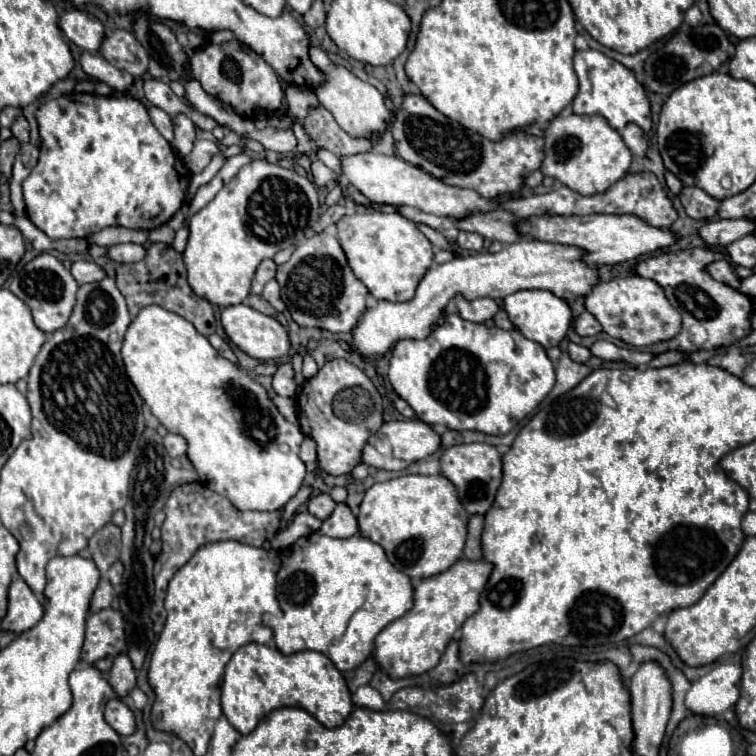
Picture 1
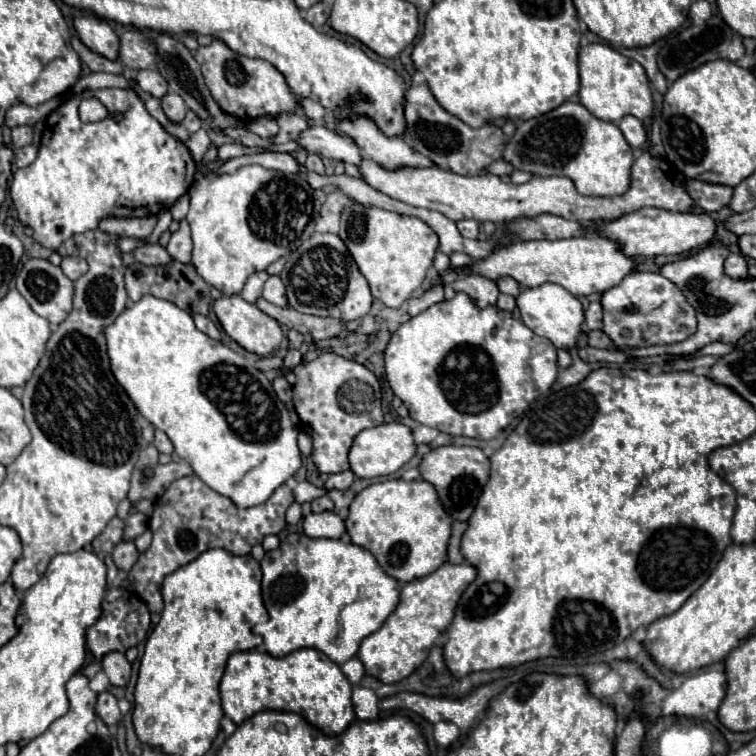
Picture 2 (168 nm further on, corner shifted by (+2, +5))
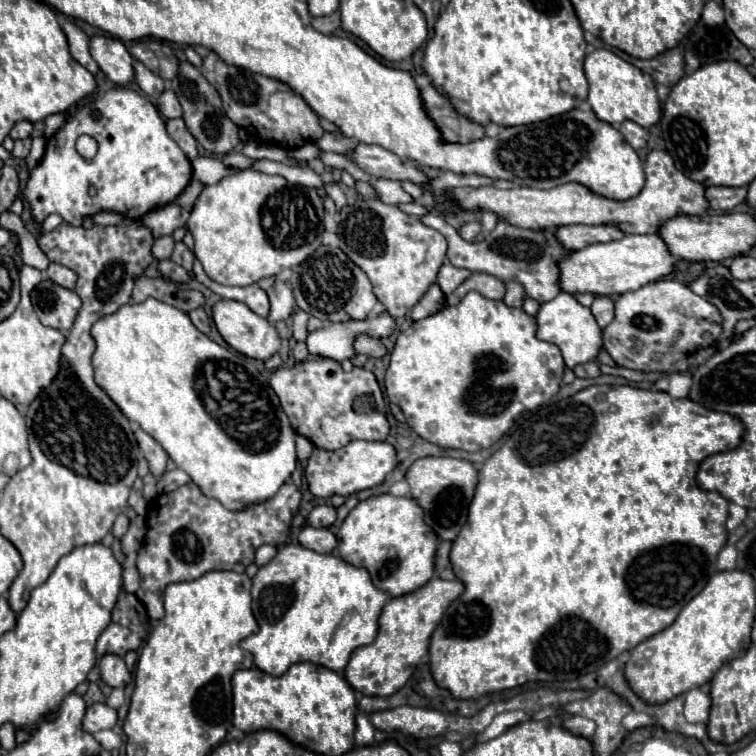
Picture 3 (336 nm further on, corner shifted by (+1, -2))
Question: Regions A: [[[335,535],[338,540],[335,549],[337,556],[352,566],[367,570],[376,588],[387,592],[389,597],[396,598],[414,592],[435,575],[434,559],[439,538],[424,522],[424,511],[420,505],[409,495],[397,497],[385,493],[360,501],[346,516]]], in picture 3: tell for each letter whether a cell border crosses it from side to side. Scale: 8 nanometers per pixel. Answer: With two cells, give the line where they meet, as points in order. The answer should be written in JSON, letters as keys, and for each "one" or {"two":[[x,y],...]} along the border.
{"A":"one"}

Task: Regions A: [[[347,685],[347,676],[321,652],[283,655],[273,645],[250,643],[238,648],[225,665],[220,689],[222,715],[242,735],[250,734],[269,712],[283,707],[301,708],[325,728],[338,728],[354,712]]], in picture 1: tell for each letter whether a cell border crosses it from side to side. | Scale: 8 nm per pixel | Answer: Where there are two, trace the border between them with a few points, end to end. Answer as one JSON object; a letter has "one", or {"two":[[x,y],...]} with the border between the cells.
{"A":"one"}

